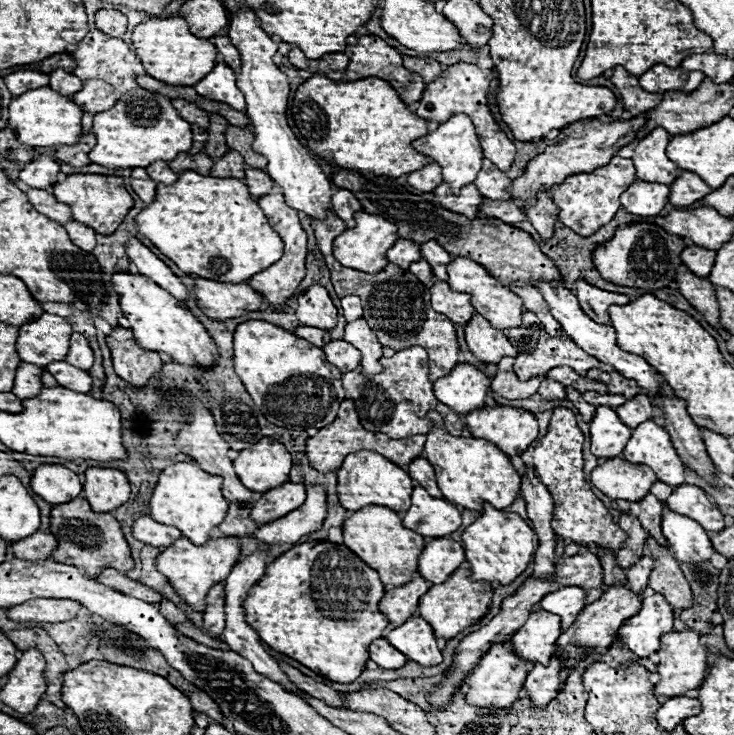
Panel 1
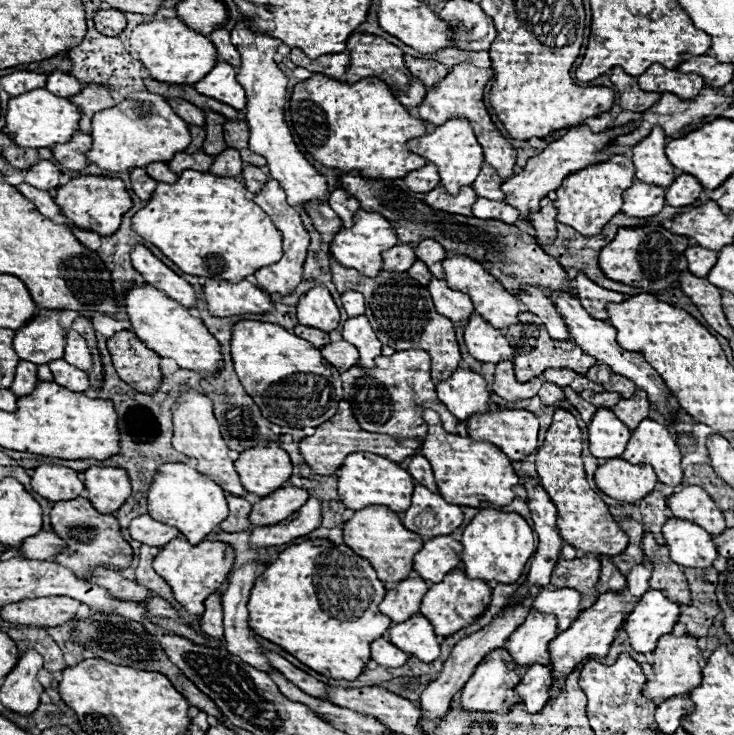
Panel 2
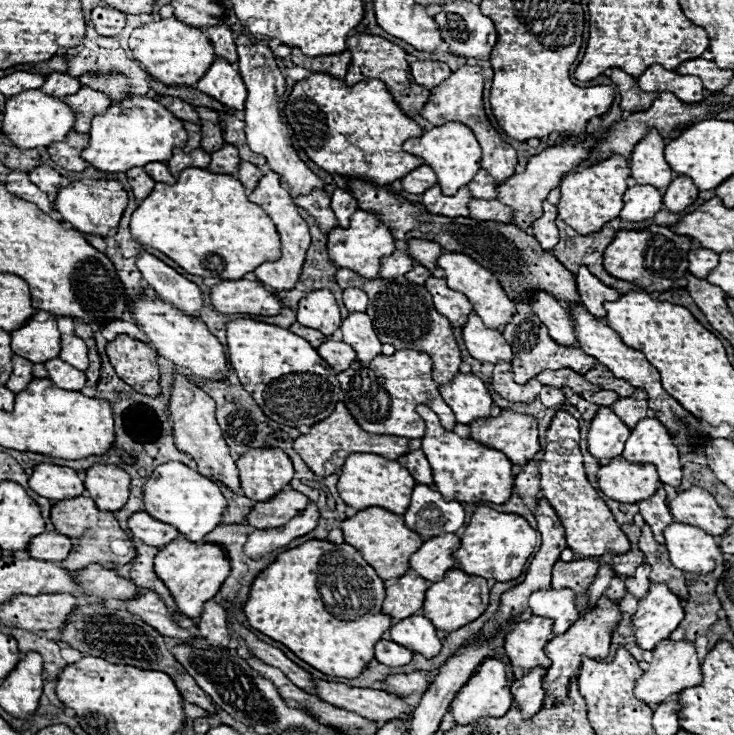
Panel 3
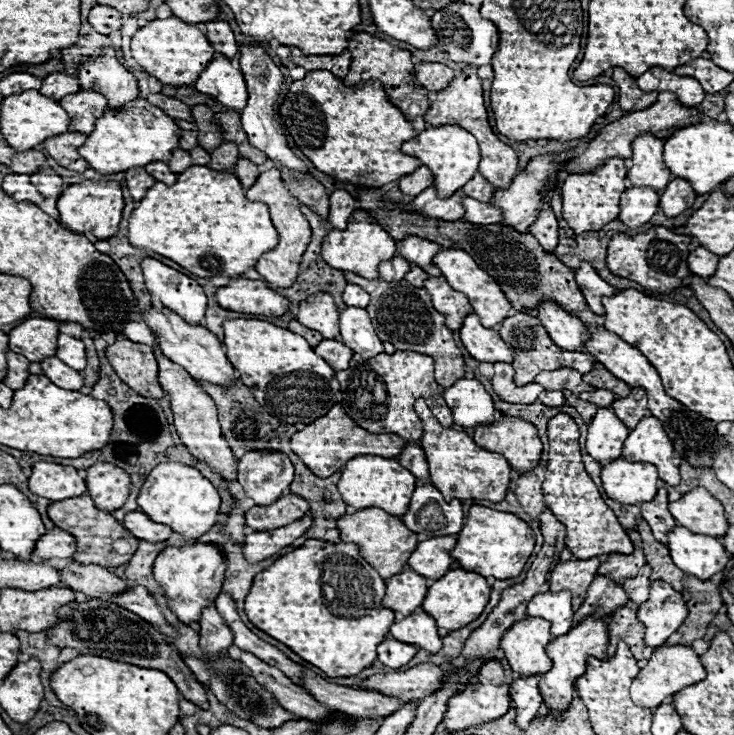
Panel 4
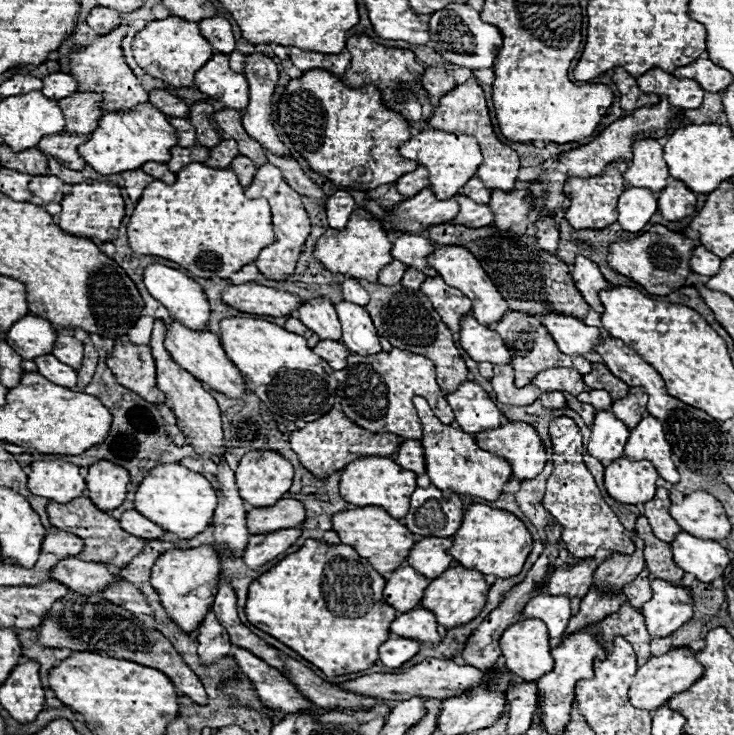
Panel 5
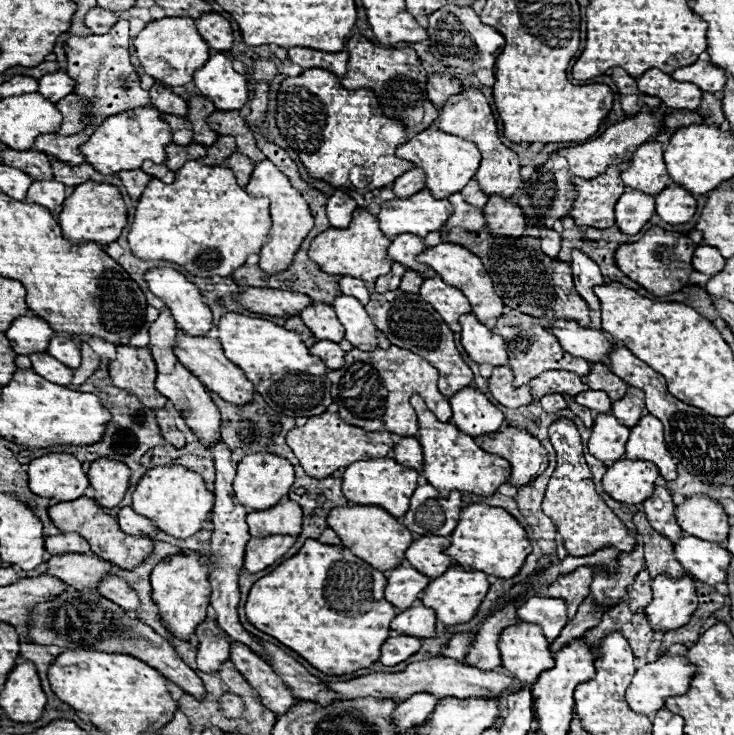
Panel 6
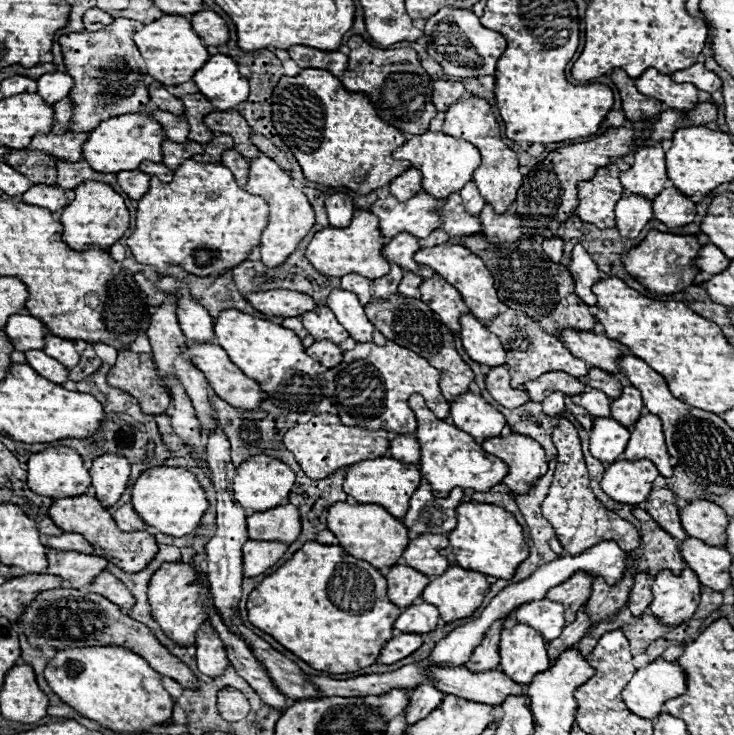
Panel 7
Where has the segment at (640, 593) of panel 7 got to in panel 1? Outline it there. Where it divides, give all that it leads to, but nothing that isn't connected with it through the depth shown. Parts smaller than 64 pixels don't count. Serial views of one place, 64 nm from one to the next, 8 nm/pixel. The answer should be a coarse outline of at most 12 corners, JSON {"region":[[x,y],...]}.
{"region":[[652,556],[630,566],[628,588],[642,592],[648,586]]}

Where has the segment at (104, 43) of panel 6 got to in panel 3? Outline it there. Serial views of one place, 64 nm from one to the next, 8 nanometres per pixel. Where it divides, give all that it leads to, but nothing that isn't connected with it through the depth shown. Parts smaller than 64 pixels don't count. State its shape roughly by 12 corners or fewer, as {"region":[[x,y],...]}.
{"region":[[88,74],[80,76],[84,86],[102,90],[114,102],[128,98],[126,76]]}

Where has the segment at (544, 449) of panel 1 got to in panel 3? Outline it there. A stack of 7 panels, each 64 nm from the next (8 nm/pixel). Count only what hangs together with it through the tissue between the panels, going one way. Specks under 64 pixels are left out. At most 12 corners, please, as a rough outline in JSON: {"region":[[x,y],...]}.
{"region":[[556,412],[542,492],[580,558],[624,554],[626,534],[590,486],[580,426]]}

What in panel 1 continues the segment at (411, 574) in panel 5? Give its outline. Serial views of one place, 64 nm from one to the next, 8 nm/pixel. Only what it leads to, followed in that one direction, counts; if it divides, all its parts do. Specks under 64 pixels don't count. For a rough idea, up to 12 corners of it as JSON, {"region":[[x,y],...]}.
{"region":[[412,582],[388,590],[380,612],[392,626],[404,624],[418,610],[430,582]]}

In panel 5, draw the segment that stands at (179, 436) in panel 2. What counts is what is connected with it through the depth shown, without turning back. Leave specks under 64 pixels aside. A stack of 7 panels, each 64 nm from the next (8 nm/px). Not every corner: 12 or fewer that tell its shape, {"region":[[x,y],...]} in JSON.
{"region":[[154,322],[158,388],[196,454],[228,454],[216,400],[164,350]]}

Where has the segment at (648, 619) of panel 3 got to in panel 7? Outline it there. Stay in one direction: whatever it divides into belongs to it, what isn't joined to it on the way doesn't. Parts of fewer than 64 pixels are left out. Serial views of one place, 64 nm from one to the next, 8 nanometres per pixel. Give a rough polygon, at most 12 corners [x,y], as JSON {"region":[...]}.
{"region":[[688,566],[654,578],[650,612],[678,626],[694,616],[700,582]]}

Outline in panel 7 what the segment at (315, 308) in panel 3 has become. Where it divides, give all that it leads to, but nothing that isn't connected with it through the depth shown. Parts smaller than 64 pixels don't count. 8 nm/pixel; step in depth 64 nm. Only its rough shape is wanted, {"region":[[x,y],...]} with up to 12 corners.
{"region":[[328,306],[302,314],[316,340],[340,344],[348,338]]}

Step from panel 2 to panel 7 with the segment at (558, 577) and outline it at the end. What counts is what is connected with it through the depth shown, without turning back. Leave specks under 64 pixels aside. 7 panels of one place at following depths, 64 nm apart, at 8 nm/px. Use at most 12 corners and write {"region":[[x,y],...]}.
{"region":[[574,574],[548,590],[548,600],[564,604],[568,624],[588,602],[590,574]]}

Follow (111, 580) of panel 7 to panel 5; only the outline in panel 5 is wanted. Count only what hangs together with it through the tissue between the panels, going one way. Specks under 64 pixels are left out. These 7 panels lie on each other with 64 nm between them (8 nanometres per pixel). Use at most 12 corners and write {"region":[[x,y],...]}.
{"region":[[126,580],[106,588],[106,600],[128,612],[154,616],[146,598]]}

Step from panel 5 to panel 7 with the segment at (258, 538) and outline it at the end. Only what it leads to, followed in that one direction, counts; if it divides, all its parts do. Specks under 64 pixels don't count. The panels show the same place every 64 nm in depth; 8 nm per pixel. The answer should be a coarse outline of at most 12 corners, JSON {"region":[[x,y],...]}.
{"region":[[246,542],[244,576],[258,576],[288,550],[284,542]]}

